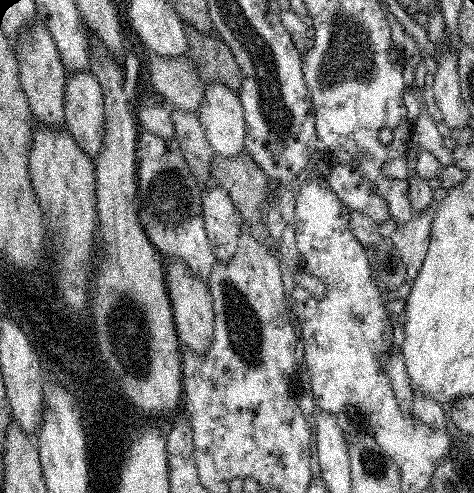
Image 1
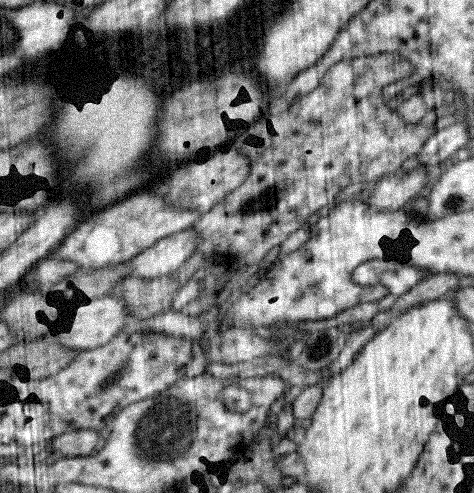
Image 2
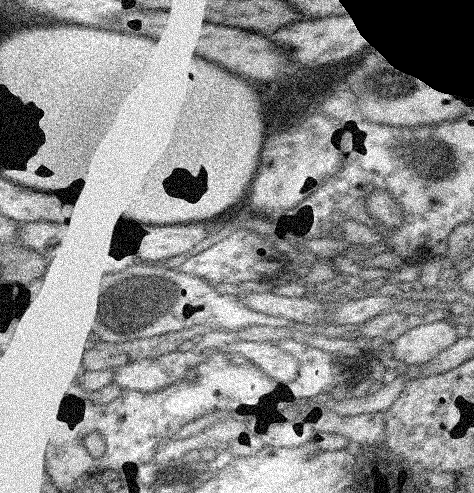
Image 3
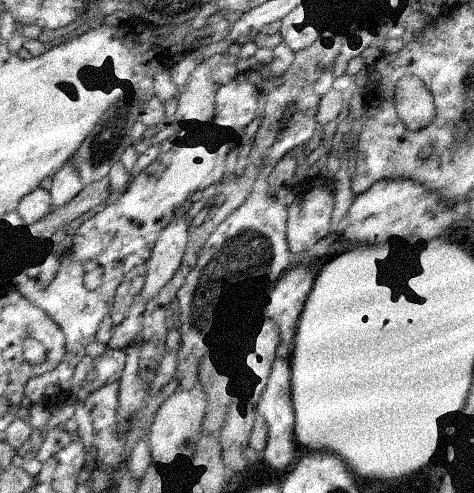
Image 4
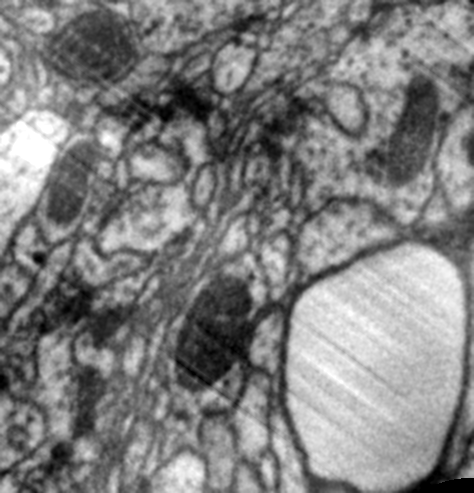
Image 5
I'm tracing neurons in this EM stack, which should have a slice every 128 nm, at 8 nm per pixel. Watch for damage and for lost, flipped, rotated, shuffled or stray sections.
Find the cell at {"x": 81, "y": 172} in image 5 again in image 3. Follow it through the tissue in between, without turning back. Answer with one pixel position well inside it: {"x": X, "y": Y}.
{"x": 172, "y": 479}

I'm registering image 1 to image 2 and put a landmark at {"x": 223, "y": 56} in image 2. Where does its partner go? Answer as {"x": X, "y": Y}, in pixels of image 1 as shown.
{"x": 106, "y": 379}

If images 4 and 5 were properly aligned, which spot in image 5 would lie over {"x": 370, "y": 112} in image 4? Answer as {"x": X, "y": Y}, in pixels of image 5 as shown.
{"x": 314, "y": 132}

